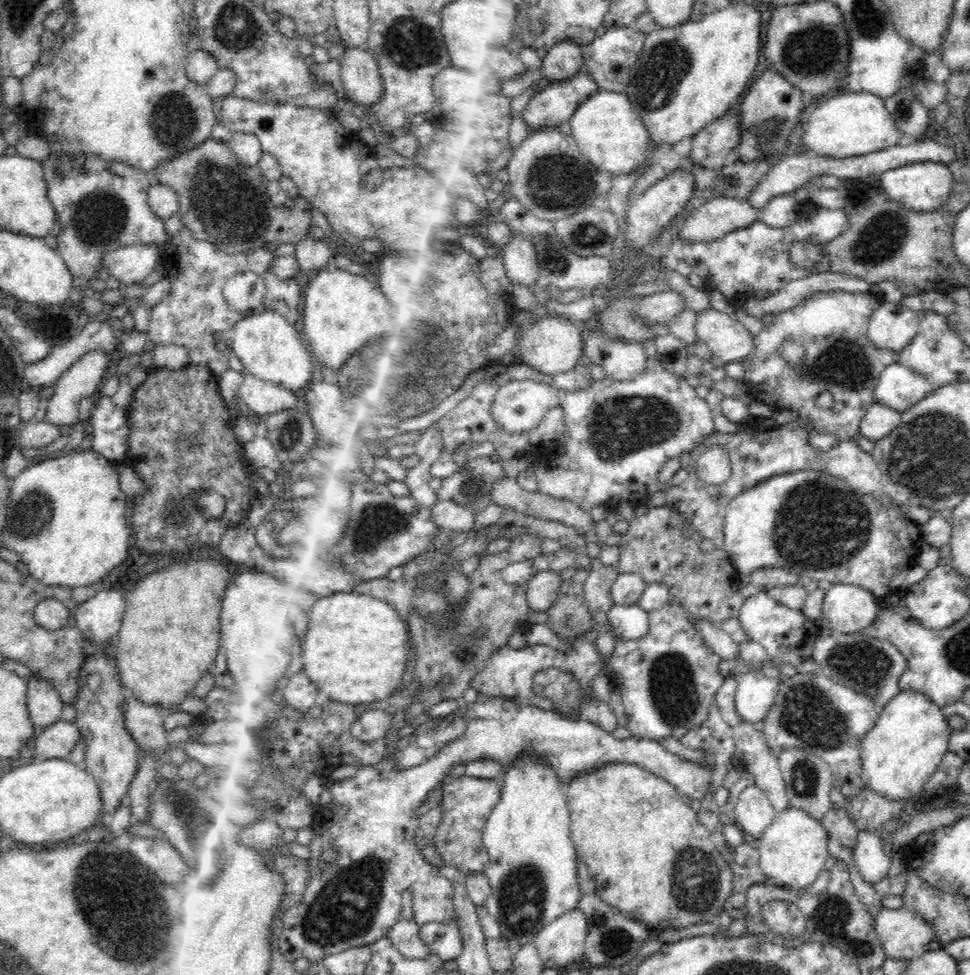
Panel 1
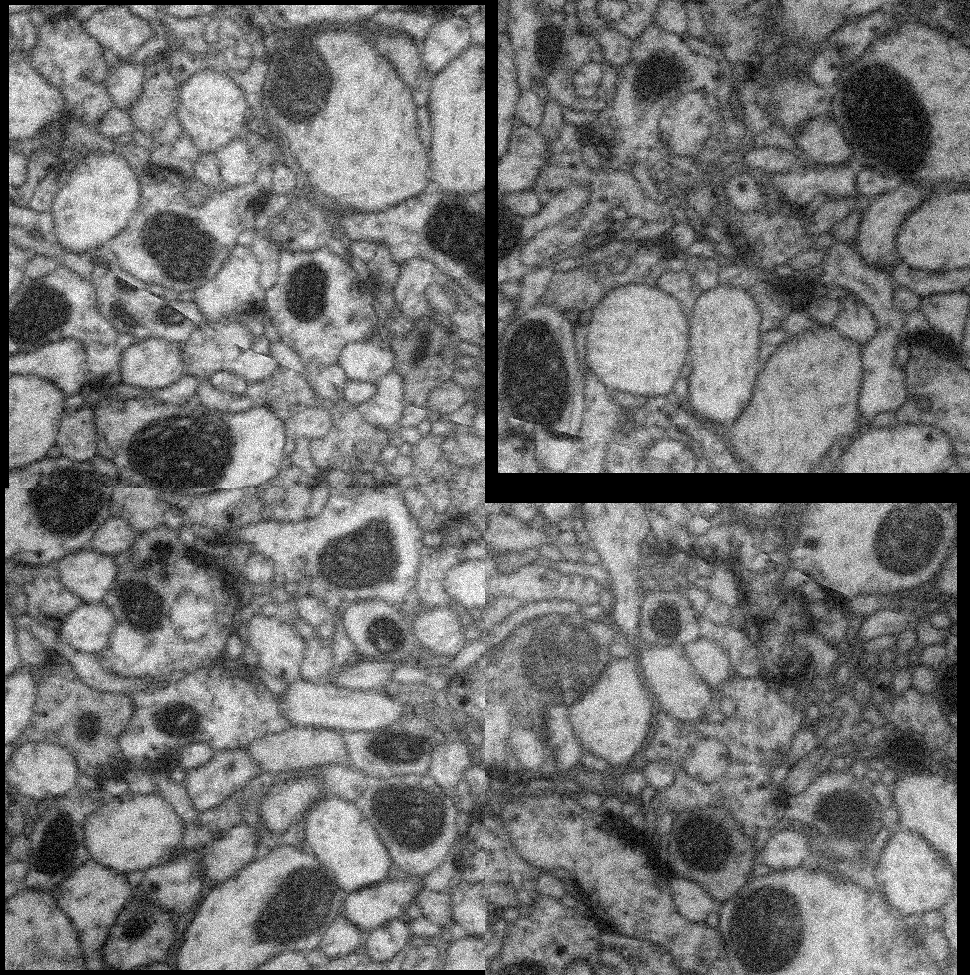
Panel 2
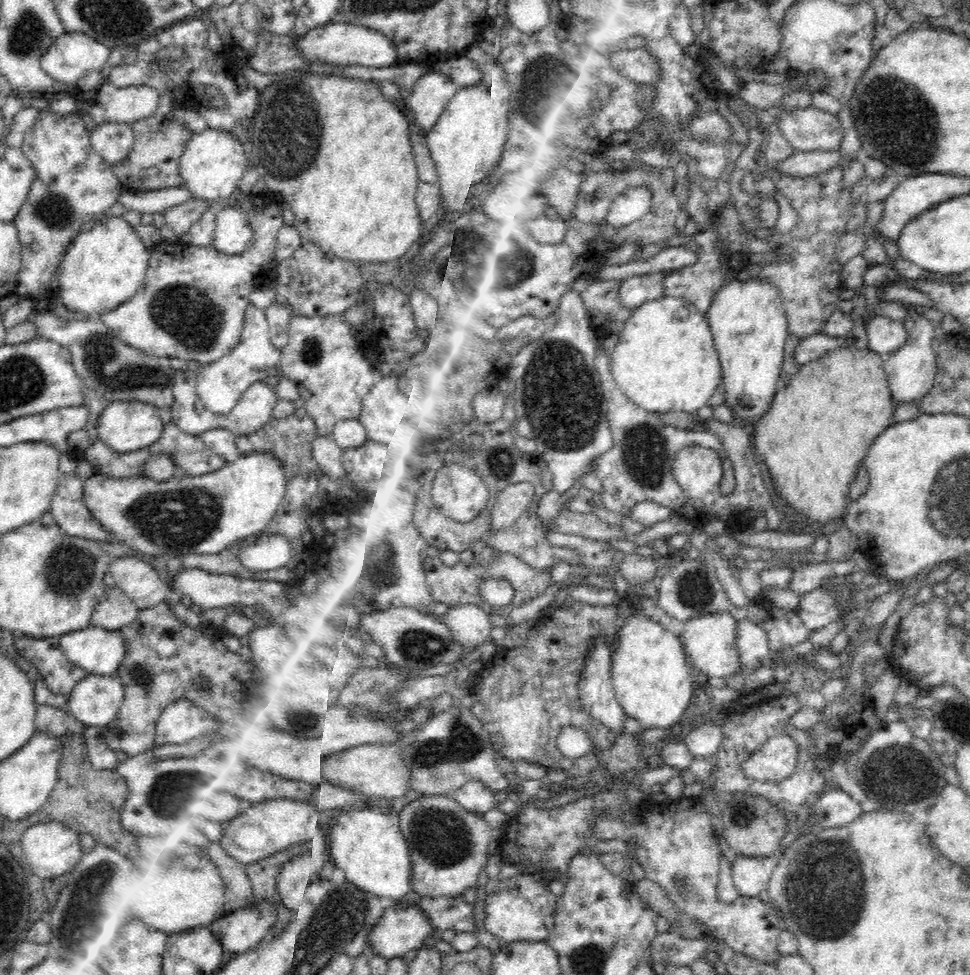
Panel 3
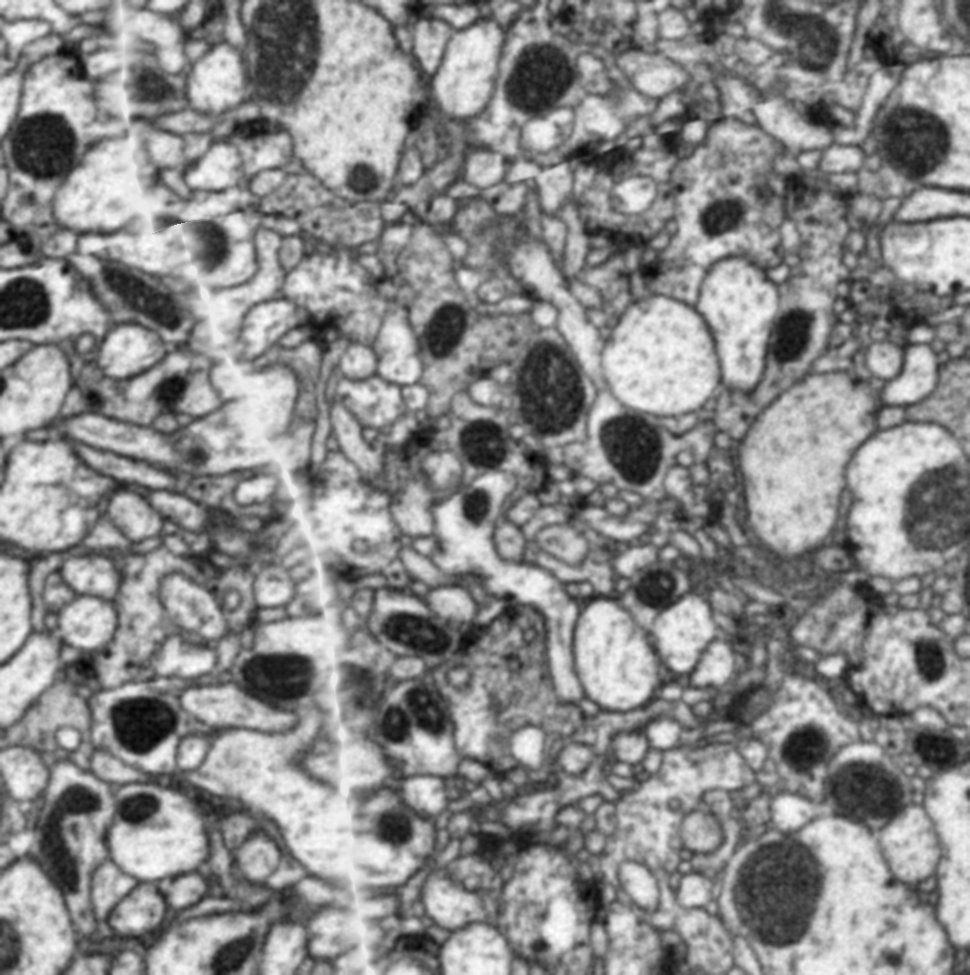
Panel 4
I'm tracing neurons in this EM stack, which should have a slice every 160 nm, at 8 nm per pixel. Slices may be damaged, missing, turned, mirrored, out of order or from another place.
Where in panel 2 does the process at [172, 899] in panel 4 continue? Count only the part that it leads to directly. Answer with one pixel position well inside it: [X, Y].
[232, 852]

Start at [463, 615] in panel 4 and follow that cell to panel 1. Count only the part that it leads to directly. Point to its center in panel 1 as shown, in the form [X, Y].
[551, 345]

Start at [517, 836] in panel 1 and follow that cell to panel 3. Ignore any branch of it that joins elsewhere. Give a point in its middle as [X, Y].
[466, 144]

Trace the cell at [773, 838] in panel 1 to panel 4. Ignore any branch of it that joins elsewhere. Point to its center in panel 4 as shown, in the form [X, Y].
[217, 82]

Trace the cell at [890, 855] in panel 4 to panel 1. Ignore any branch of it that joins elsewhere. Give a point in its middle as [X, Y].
[10, 192]

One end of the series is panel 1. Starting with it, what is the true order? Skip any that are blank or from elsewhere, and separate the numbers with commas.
1, 2, 3, 4

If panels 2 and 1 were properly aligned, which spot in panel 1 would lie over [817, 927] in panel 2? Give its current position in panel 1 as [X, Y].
[123, 129]

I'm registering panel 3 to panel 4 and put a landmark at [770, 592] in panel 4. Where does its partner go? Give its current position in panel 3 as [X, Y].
[796, 586]

